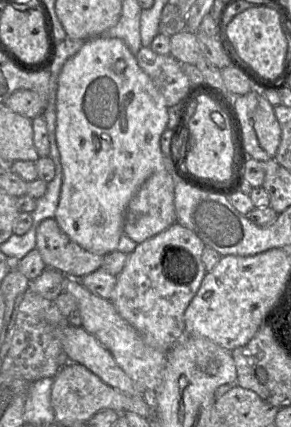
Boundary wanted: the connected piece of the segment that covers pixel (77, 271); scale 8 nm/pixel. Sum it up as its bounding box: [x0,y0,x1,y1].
[36,218,104,279]

